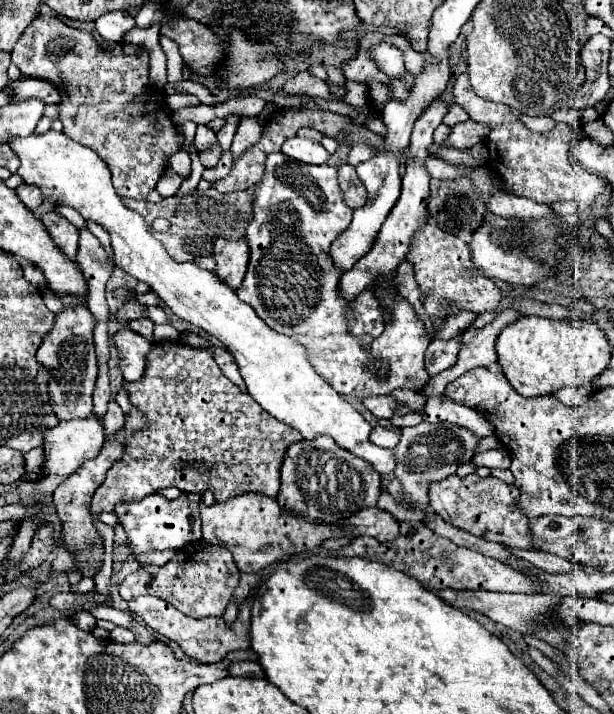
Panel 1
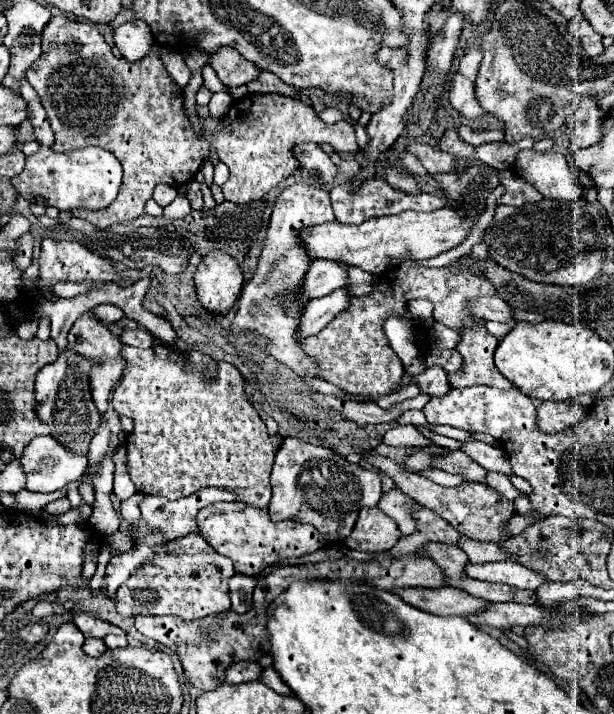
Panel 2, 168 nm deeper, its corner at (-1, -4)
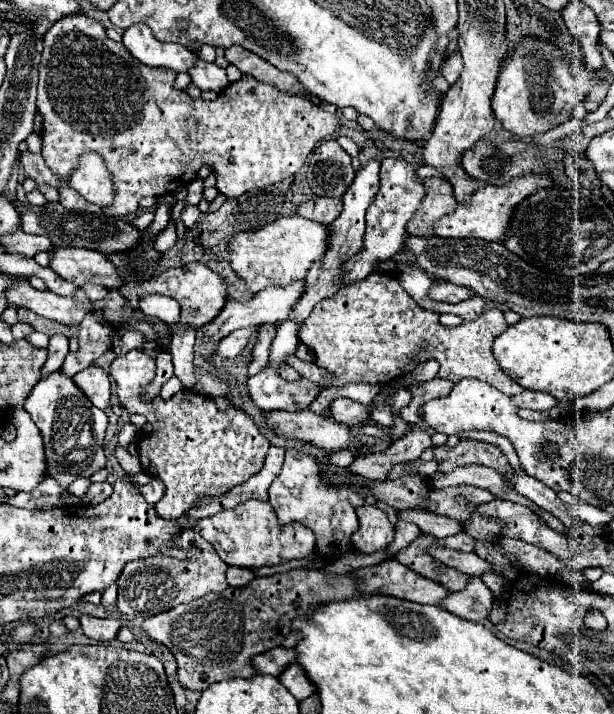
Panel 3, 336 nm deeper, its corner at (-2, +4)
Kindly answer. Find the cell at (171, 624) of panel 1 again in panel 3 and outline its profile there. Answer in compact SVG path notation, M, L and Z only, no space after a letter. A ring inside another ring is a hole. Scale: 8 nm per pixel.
M290 570L284 574L274 574L268 578L254 578L242 588L228 586L220 594L206 594L188 604L176 606L168 612L150 616L144 620L146 634L164 644L176 658L176 678L182 688L204 692L208 686L224 678L252 678L258 672L252 666L252 656L268 652L270 648L282 646L282 640L292 632L294 616L306 616L310 604L328 604L330 600L346 600L356 594L354 580L350 576L330 576L320 570Z

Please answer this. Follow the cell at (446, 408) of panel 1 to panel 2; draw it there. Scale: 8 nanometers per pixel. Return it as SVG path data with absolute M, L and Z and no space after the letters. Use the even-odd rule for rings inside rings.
M467 440L463 442L461 450L471 456L477 464L481 464L483 468L487 470L493 470L493 472L501 472L501 474L511 474L511 464L509 464L509 458L505 456L505 452L501 448L493 448L493 446L487 446L479 440Z

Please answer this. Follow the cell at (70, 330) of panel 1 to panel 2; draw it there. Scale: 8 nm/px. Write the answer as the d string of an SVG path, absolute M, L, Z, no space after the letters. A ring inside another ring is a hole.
M65 348L65 352L59 352L53 364L45 364L37 372L37 382L35 382L35 396L39 404L37 416L49 424L51 434L61 444L77 452L87 452L89 442L101 420L101 414L91 400L91 386L89 386L91 368L93 368L93 360L73 352L71 348Z

